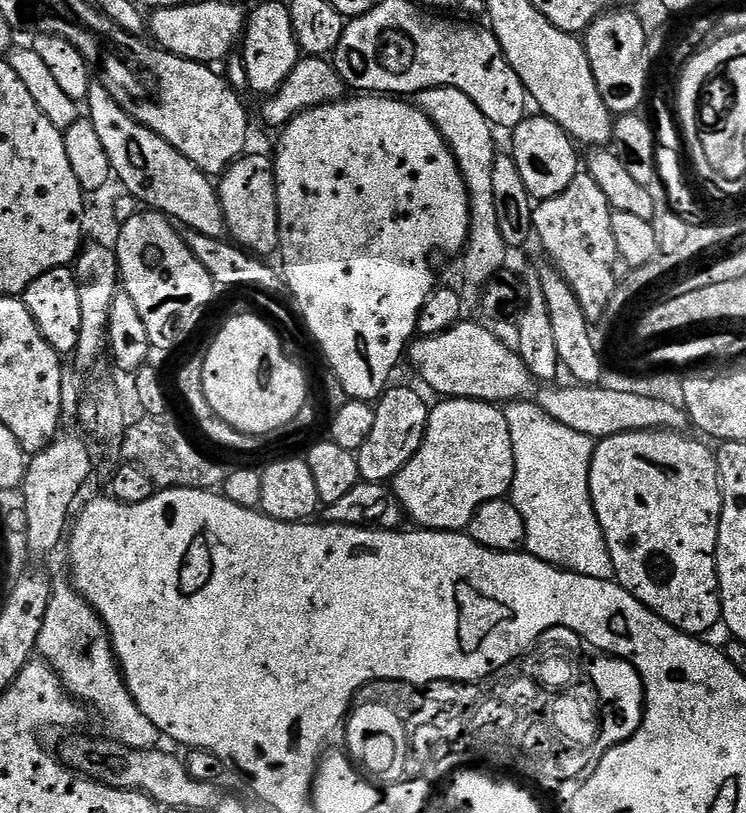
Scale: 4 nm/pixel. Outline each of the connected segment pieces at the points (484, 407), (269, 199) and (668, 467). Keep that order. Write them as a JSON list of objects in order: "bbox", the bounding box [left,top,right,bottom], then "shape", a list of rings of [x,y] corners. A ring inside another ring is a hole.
[{"bbox":[390,398,516,532],"shape":[[[451,398],[441,399],[439,403],[440,405],[437,408],[435,405],[428,413],[428,425],[426,426],[423,446],[414,454],[414,458],[410,458],[410,462],[406,462],[406,466],[402,466],[402,470],[391,481],[390,487],[395,492],[400,505],[404,507],[405,517],[416,523],[413,525],[434,532],[464,532],[474,518],[474,514],[483,504],[507,497],[511,493],[514,470],[516,469],[514,466],[514,446],[510,442],[510,426],[506,422],[503,411],[497,405],[490,404],[486,400],[453,400]]]},{"bbox":[218,156,280,258],"shape":[[[241,156],[219,177],[218,191],[227,235],[239,247],[257,257],[268,258],[271,252],[273,255],[280,246],[280,219],[273,161],[264,156]]]},{"bbox":[590,430,724,638],"shape":[[[649,430],[647,432],[623,432],[617,436],[603,437],[596,445],[592,465],[590,466],[590,494],[592,495],[592,504],[596,508],[596,517],[604,531],[606,546],[610,550],[610,558],[614,562],[615,579],[618,583],[631,596],[638,598],[638,602],[642,602],[649,610],[661,616],[667,624],[673,624],[679,632],[687,632],[689,636],[700,638],[705,635],[703,632],[710,631],[715,624],[719,625],[722,620],[720,614],[720,596],[712,596],[712,590],[714,590],[714,584],[720,584],[718,582],[718,570],[716,569],[716,547],[718,546],[720,515],[724,509],[724,495],[720,489],[720,471],[716,465],[716,452],[713,449],[708,449],[706,445],[699,444],[698,441],[691,440],[690,437],[684,435],[688,434],[681,434],[676,430]],[[652,552],[658,552],[660,560],[664,564],[668,564],[668,562],[676,564],[674,566],[676,572],[674,572],[674,580],[672,580],[670,588],[650,588],[656,572],[650,568],[646,556],[650,556]]]}]

